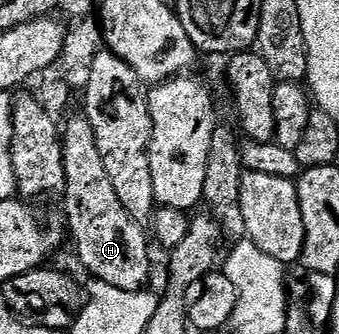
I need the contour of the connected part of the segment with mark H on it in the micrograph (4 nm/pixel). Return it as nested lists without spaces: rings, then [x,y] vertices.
[[[84,115],[70,117],[64,121],[61,130],[62,154],[64,155],[64,175],[66,176],[66,225],[68,237],[74,240],[74,249],[78,252],[78,261],[91,273],[95,282],[111,285],[117,289],[141,290],[142,285],[150,277],[150,245],[146,242],[143,226],[124,211],[124,203],[120,203],[112,182],[108,179],[108,171],[104,171],[104,163],[100,160],[100,151],[96,148],[96,135],[92,131],[92,123]]]

